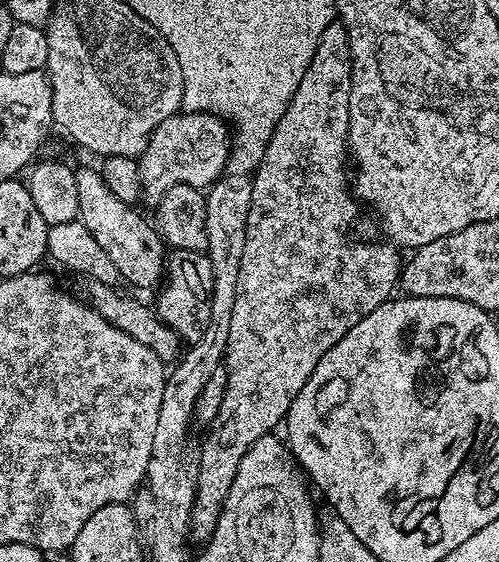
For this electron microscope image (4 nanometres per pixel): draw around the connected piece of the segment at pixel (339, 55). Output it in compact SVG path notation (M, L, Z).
M332 22L324 30L324 34L320 34L320 42L316 48L316 54L312 54L312 62L307 64L304 72L304 78L300 79L300 86L296 88L296 94L292 98L290 104L285 105L282 110L282 118L277 126L274 128L272 138L268 142L268 146L264 148L264 158L258 161L258 167L252 173L252 206L248 210L248 222L246 223L246 241L244 242L244 258L240 258L240 279L236 282L236 302L232 302L232 318L228 322L228 346L224 353L224 367L226 370L226 385L224 386L224 402L220 402L220 410L216 414L216 418L205 429L206 437L202 440L202 448L200 444L200 451L198 452L198 476L195 478L196 492L194 494L194 505L190 510L190 535L189 539L202 540L201 542L209 541L211 534L213 534L218 525L218 515L222 512L222 508L226 504L228 494L232 490L232 482L236 478L236 474L240 470L240 462L244 458L244 454L248 454L248 450L253 447L254 443L260 438L271 435L275 431L274 427L281 425L285 421L288 410L292 406L292 402L296 398L296 394L300 394L300 390L304 390L304 382L308 382L308 378L312 378L312 370L316 370L316 362L320 362L320 358L324 358L324 354L328 354L328 350L332 350L332 346L336 346L336 342L340 342L340 338L344 338L344 334L348 334L348 330L352 330L352 326L356 326L356 322L360 322L360 318L364 318L368 314L372 314L372 310L376 310L376 306L380 306L385 300L391 299L395 295L395 290L399 287L399 277L402 274L404 265L404 256L401 251L393 243L381 242L382 244L373 244L370 240L353 240L350 237L350 223L358 216L358 208L360 209L359 201L356 199L355 193L352 191L352 180L348 175L346 177L346 164L348 168L348 153L350 150L350 95L352 94L352 86L354 85L354 55L350 52L350 34L347 32L345 25L341 22Z

